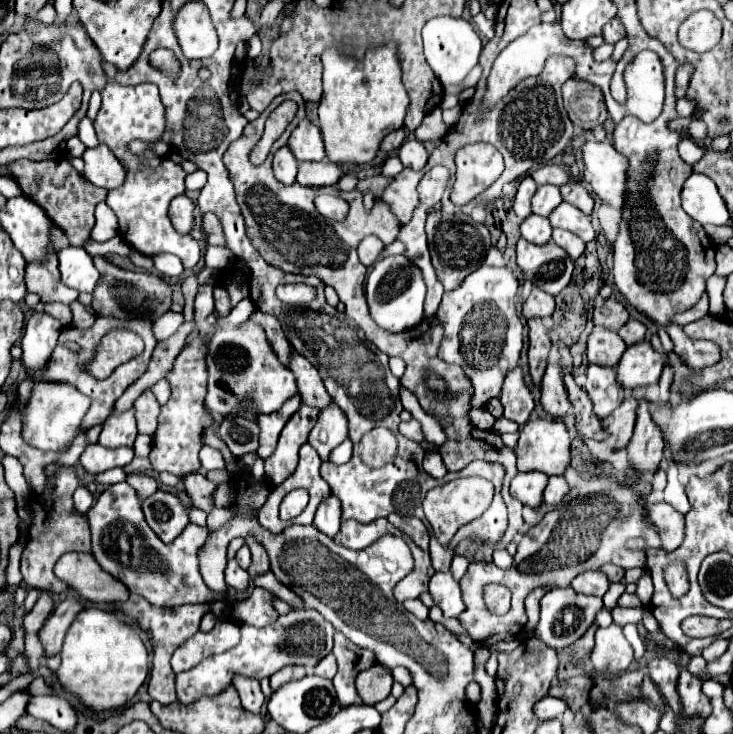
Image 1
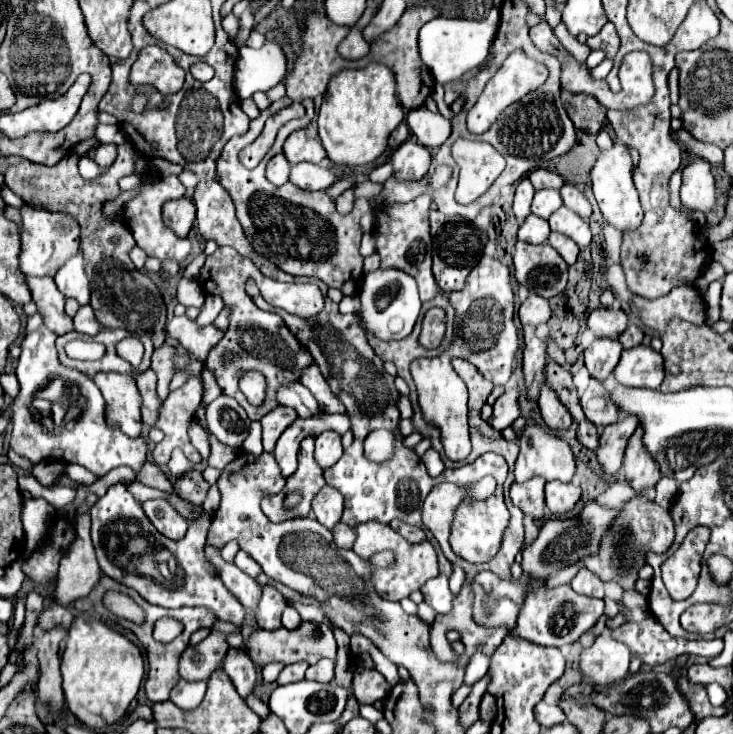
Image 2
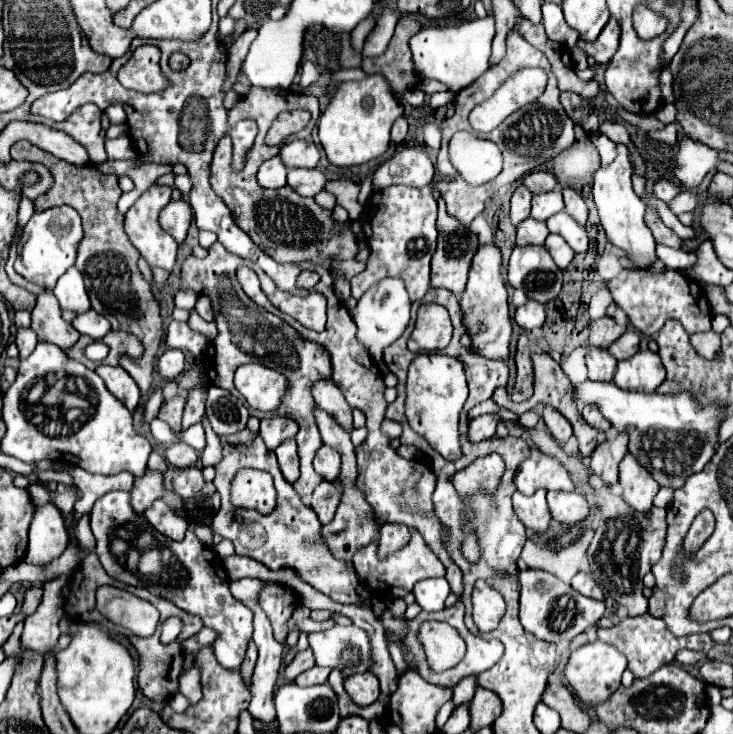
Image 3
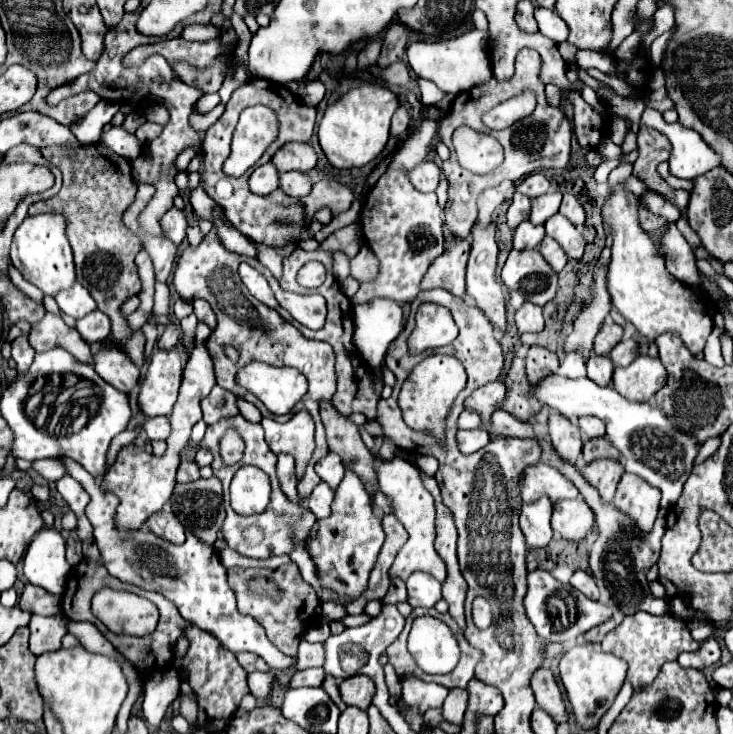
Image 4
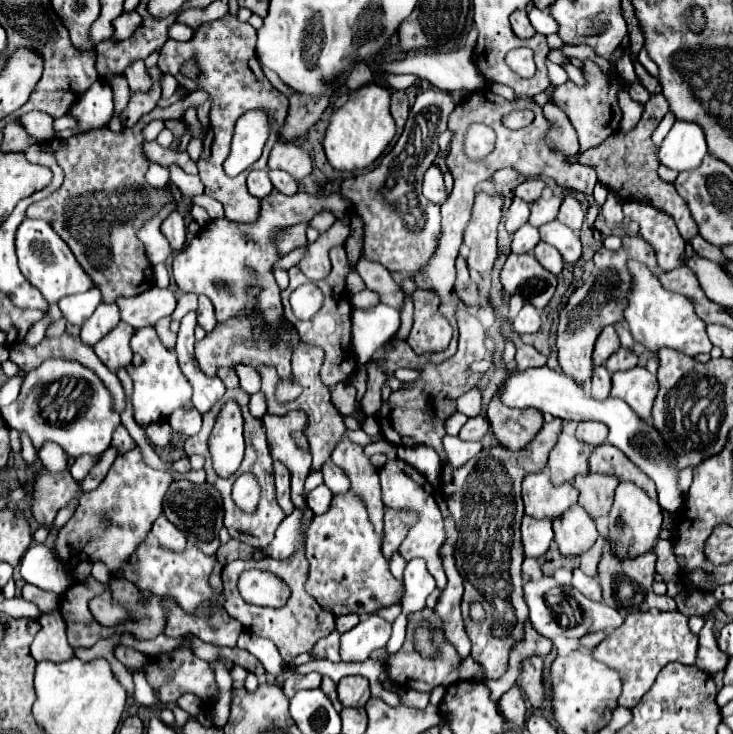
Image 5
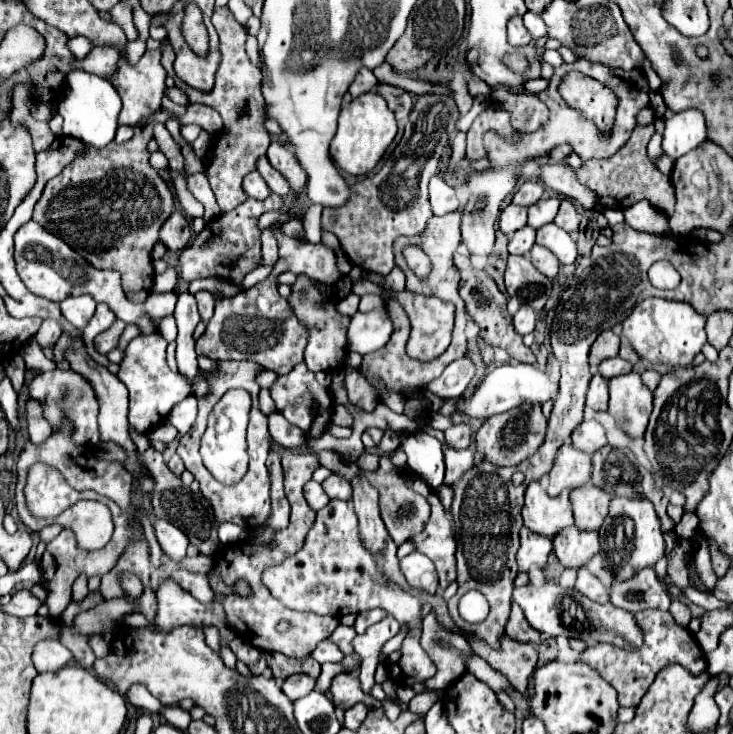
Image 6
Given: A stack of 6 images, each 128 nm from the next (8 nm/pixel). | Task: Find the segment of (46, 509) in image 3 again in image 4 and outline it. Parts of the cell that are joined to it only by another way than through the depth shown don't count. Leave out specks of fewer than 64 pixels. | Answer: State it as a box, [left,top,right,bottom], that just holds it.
[22,528,72,594]

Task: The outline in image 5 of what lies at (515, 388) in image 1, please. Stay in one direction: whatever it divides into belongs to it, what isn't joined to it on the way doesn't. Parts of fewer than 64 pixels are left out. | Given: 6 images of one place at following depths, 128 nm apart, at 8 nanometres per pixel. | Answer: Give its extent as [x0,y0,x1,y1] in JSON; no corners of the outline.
[442,434,482,468]

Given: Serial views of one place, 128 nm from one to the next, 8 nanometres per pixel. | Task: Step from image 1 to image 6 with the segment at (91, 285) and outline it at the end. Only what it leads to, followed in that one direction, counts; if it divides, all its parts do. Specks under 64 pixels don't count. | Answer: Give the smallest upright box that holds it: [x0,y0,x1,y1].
[60,296,96,328]

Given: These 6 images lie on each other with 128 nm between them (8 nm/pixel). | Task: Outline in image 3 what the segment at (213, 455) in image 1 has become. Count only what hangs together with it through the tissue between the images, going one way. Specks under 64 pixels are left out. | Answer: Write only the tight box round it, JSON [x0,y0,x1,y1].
[182,424,206,452]

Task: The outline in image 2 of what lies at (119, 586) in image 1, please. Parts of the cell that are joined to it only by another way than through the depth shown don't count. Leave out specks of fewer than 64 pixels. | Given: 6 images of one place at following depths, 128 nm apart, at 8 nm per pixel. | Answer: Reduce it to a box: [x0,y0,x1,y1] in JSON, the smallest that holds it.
[54,512,102,606]

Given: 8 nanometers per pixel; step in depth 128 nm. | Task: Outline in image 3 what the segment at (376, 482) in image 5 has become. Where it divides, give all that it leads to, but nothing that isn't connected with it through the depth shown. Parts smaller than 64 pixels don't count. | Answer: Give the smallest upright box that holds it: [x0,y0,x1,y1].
[312,380,354,434]

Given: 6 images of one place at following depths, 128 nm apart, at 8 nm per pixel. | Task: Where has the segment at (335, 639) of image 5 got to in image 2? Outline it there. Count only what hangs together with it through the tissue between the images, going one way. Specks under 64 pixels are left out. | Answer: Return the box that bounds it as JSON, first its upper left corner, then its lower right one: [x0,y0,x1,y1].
[278,661,309,684]

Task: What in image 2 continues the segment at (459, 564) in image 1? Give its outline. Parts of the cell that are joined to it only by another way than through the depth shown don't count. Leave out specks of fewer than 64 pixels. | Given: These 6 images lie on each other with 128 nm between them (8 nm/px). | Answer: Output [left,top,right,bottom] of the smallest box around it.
[449,564,465,597]

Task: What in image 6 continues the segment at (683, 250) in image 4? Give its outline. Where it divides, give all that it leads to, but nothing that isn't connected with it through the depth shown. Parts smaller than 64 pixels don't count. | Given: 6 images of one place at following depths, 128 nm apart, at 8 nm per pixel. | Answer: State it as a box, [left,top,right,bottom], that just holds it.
[624,200,680,288]

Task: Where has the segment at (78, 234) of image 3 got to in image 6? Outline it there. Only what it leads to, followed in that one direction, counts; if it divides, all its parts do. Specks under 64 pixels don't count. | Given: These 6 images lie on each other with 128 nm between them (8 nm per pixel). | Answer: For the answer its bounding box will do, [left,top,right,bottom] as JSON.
[14,220,176,324]

